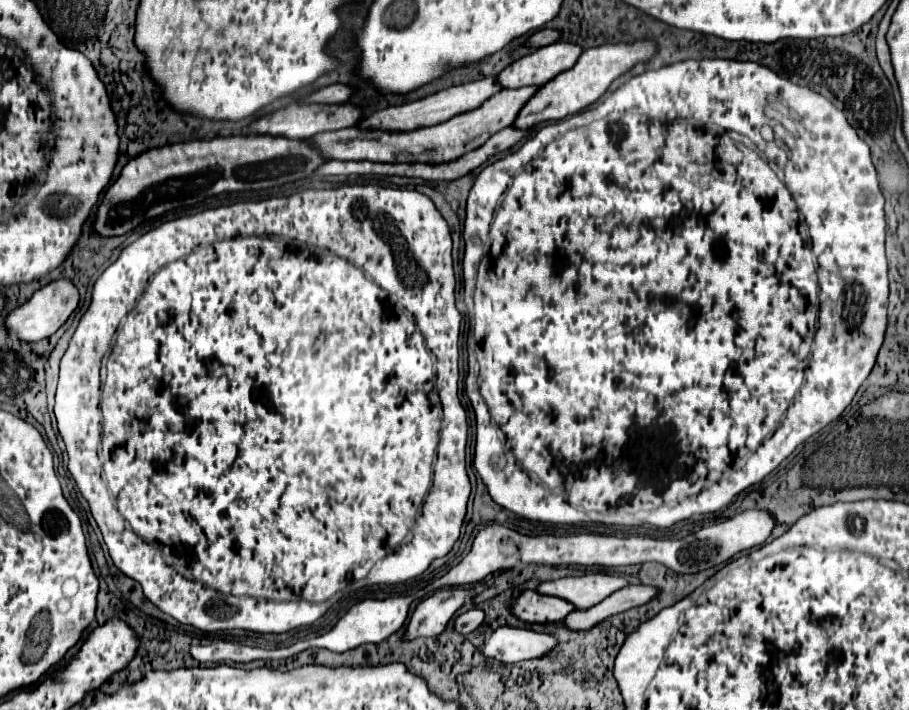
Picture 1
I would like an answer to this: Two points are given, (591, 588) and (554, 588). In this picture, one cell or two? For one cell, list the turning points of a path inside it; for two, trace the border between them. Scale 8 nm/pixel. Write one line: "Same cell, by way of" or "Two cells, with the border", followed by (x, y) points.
Same cell, by way of (573, 591)

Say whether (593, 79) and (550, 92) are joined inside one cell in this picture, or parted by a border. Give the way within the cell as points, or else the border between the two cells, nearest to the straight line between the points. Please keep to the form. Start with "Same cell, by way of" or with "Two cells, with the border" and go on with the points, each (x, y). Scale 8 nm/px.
Same cell, by way of (572, 88)

